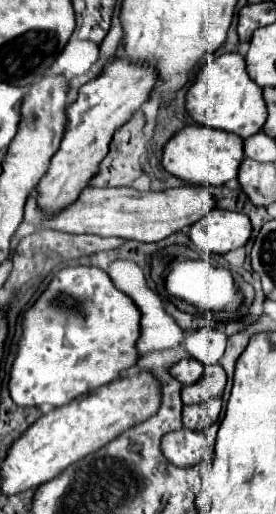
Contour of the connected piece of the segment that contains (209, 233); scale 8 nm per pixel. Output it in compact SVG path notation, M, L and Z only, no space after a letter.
M212 208L190 228L192 244L204 252L226 254L242 248L250 238L250 218L240 212Z

